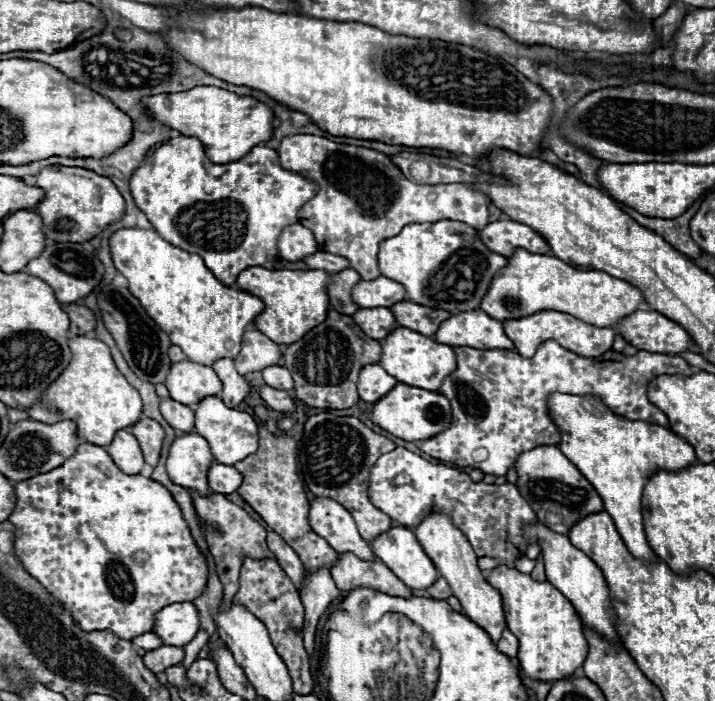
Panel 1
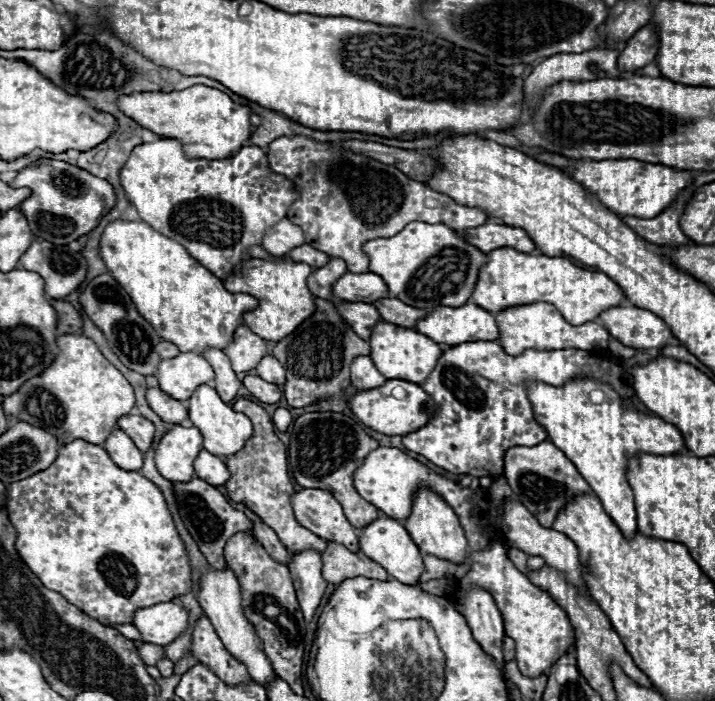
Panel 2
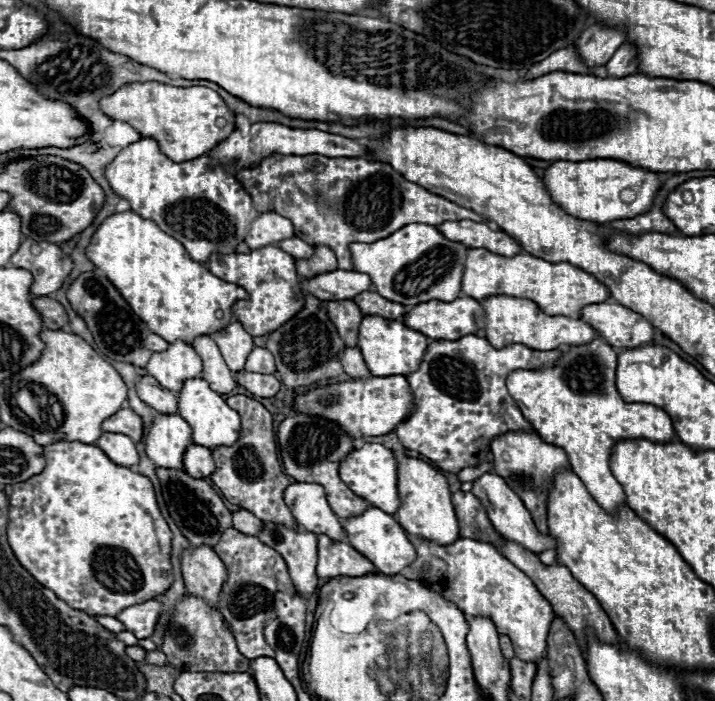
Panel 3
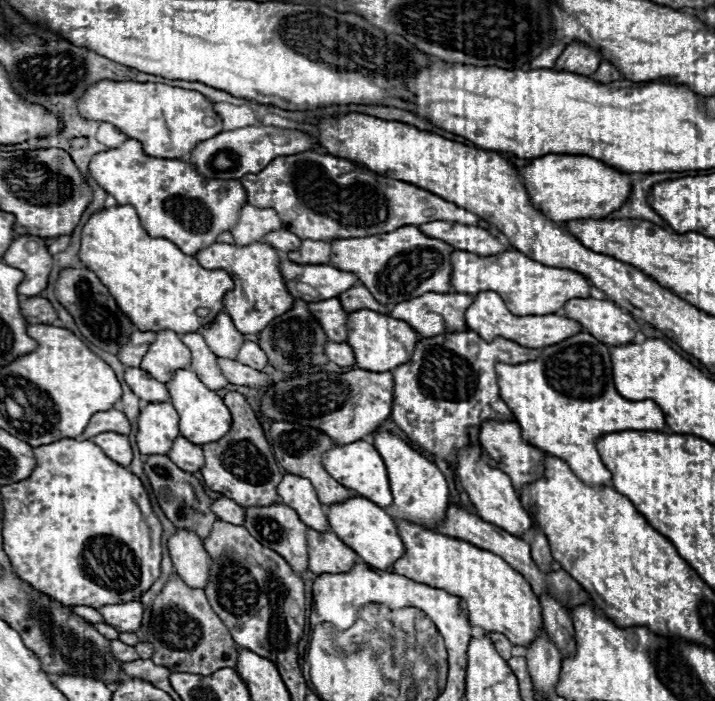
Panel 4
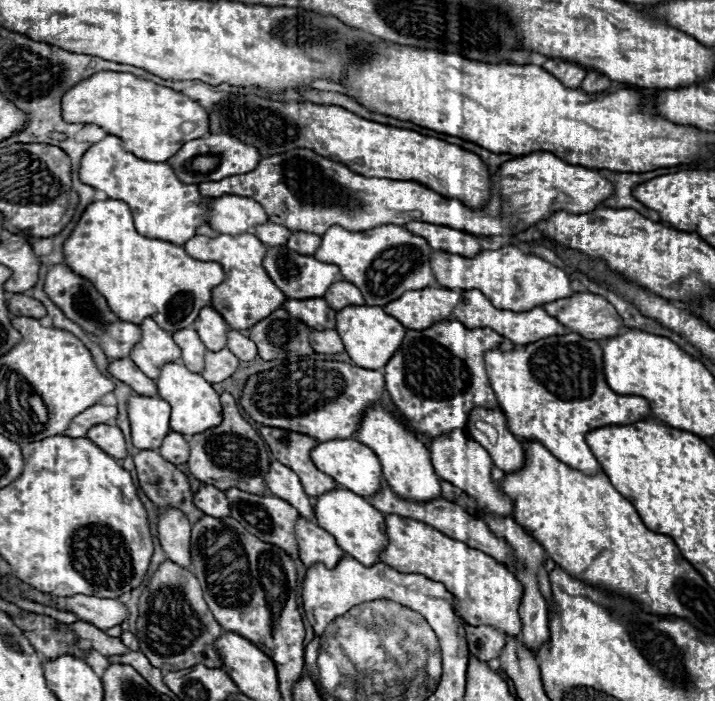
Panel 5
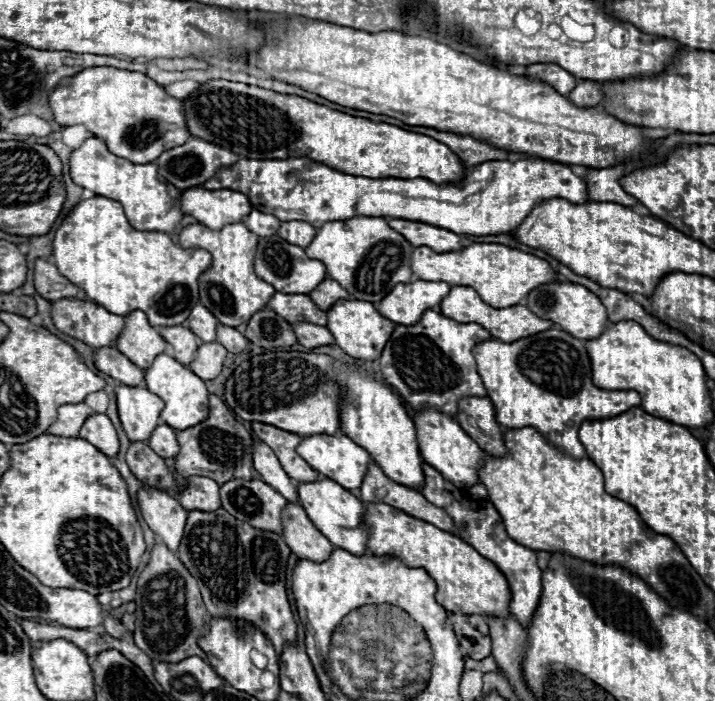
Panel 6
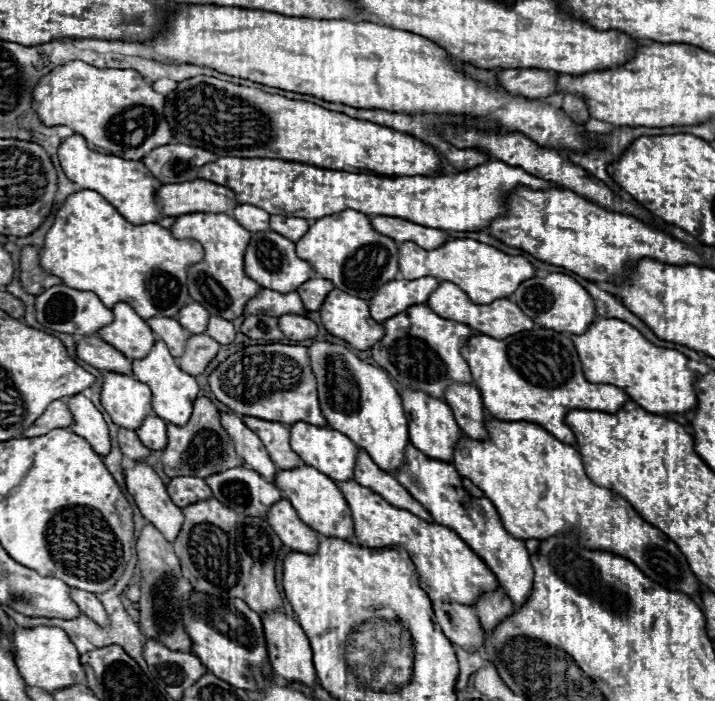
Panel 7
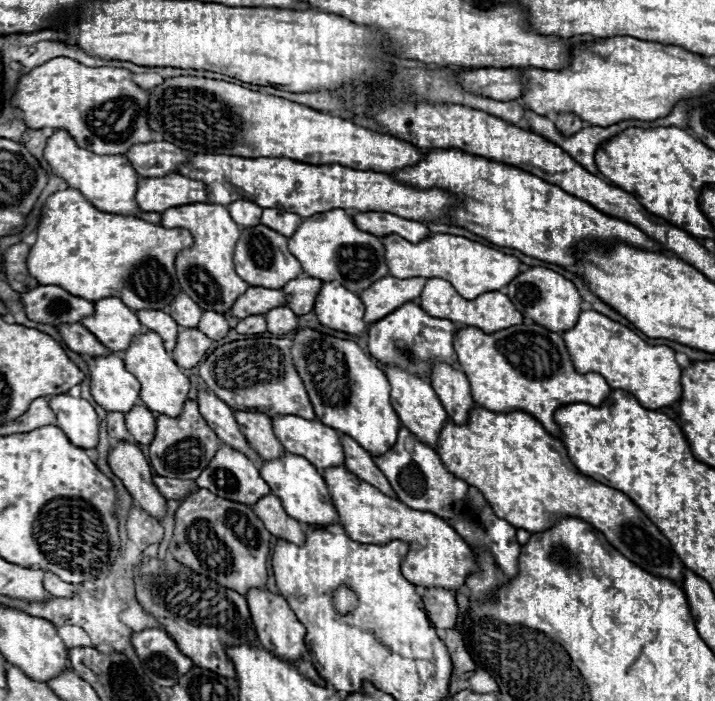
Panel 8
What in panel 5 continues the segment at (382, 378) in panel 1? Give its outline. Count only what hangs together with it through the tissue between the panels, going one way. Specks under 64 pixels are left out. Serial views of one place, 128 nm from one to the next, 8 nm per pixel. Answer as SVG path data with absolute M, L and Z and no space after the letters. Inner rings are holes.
M312 330L310 332L310 346L314 352L320 354L340 354L344 352L344 344L336 330Z

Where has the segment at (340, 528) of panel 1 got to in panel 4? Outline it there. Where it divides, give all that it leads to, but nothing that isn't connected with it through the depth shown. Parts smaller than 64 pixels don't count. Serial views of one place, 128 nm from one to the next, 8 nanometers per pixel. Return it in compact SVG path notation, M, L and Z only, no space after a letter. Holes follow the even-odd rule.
M284 474L278 484L278 496L280 496L282 504L286 504L298 512L300 520L306 526L320 530L320 532L330 530L322 504L316 498L316 492L306 478L294 476L294 474Z

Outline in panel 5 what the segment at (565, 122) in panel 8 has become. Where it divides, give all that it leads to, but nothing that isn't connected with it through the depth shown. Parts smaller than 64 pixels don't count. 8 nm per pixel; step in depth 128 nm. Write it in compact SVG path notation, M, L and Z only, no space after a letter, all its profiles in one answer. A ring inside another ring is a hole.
M588 72L580 84L580 90L584 90L586 94L598 94L598 92L608 90L608 86L610 86L610 80L606 76L598 72Z

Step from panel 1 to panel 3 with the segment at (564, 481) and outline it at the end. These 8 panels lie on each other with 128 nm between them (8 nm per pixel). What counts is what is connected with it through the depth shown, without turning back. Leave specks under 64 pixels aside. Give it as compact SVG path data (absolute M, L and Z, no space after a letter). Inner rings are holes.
M506 432L506 434L500 434L500 436L492 438L490 450L494 454L494 472L500 474L502 478L514 478L514 480L508 480L508 482L512 484L516 494L524 500L524 506L528 506L538 532L548 534L546 498L548 498L550 480L552 480L552 476L558 468L570 468L564 450L542 442L536 432Z

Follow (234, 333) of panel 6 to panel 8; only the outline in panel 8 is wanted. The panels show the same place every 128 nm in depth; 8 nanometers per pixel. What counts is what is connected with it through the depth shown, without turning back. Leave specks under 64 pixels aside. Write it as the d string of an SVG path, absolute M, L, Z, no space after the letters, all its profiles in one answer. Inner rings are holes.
M214 310L202 312L202 318L200 318L200 322L198 322L198 328L200 328L208 338L212 338L212 340L224 338L224 336L228 334L228 330L230 330L226 318L224 318L222 314L214 312Z

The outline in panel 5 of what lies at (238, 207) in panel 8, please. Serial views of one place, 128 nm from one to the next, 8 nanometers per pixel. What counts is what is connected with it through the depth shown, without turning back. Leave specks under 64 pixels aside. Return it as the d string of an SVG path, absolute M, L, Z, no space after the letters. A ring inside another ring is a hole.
M266 222L266 224L258 224L254 228L254 234L266 244L266 246L284 246L288 242L288 234L290 230L286 226L274 224L274 222Z

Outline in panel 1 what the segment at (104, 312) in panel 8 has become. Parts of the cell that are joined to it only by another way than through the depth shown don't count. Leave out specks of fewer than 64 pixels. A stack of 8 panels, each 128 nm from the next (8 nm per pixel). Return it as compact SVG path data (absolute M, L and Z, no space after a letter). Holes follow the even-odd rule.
M190 360L174 362L168 370L164 386L168 388L172 400L186 406L196 406L200 398L206 398L208 394L218 394L222 390L222 382L210 366Z

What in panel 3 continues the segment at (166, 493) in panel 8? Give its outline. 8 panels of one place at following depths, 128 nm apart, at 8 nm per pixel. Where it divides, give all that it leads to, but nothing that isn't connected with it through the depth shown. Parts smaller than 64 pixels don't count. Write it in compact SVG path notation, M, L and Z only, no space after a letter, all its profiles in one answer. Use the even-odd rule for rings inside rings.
M236 510L236 512L232 512L232 526L236 530L240 530L242 534L256 536L260 532L262 522L254 514L250 514L248 510Z

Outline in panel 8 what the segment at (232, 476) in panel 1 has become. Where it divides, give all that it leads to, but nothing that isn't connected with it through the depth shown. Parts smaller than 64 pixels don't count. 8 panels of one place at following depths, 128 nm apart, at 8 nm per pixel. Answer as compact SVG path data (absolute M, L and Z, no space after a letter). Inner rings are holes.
M140 404L132 406L132 410L124 414L124 422L136 442L148 444L154 438L156 422L154 422L154 414L146 406L140 406Z

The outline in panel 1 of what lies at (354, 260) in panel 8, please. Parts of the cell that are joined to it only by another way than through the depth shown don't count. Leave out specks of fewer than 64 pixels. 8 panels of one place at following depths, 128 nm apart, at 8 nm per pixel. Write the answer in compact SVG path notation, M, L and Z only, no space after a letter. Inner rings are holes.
M454 220L408 224L398 236L382 240L378 250L380 274L402 284L410 302L448 312L478 308L500 266L504 266L504 256L490 252L472 226Z

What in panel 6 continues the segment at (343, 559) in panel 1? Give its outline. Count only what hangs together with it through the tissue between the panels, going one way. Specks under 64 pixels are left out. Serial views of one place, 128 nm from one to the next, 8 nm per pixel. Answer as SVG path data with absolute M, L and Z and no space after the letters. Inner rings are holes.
M288 502L282 508L282 538L290 546L290 550L302 558L312 562L324 562L334 546L326 536L318 532L318 528L310 522L302 506Z

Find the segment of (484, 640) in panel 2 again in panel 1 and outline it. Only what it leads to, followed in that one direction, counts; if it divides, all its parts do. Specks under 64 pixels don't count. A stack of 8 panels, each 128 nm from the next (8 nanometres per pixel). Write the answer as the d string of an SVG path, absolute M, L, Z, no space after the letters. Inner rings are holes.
M428 512L420 520L420 524L414 526L414 534L416 534L418 542L422 544L424 552L428 554L428 558L434 562L436 570L448 580L448 584L450 584L454 596L460 600L466 616L470 616L472 622L476 622L480 628L484 628L484 632L496 644L500 640L502 632L506 630L502 598L500 598L500 592L496 588L492 588L484 580L482 572L478 570L478 564L476 564L478 558L472 550L468 538L464 536L464 532L452 524L450 516L440 514L440 512Z

